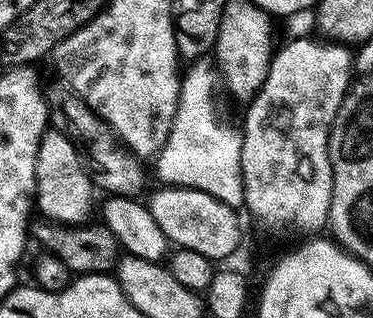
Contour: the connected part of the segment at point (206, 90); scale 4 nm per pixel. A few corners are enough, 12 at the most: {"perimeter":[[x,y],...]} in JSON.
{"perimeter":[[207,58],[183,72],[155,156],[169,187],[244,207],[242,131]]}

